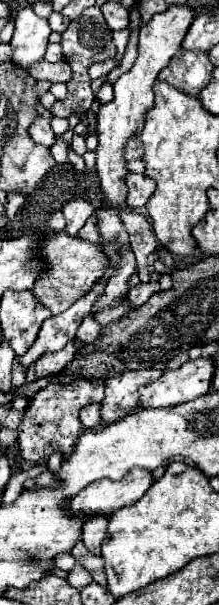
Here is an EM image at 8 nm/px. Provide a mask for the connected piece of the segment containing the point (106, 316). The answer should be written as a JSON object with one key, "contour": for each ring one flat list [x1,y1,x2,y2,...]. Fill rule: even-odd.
{"contour":[[125,300,121,306,115,306,113,310,103,310,101,314,95,314,95,320,97,320,101,326,119,322,119,320,121,320,121,314,125,314,127,310,131,310,131,308,129,308,129,304,127,304,127,300]]}

